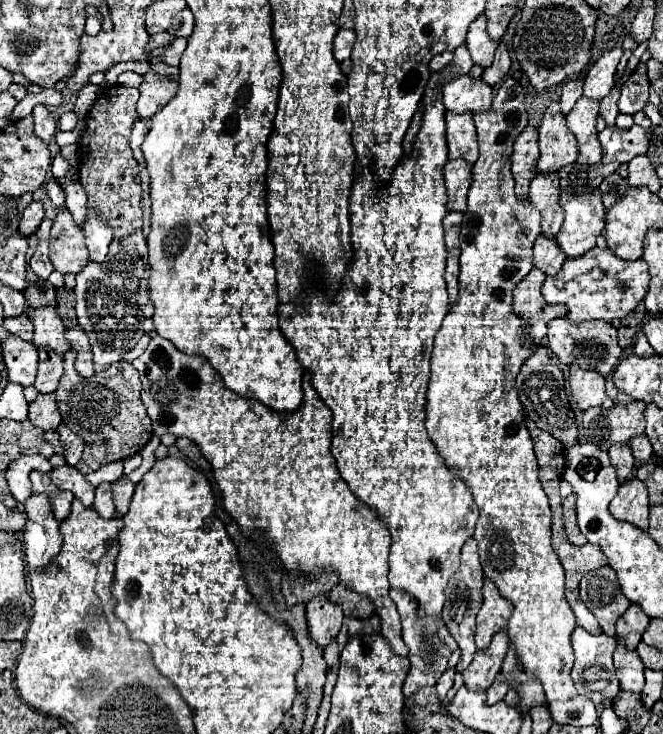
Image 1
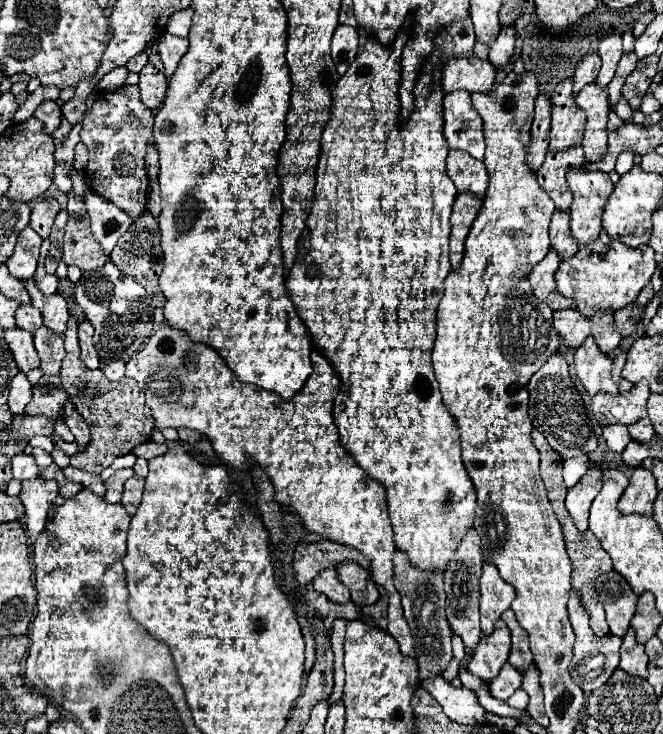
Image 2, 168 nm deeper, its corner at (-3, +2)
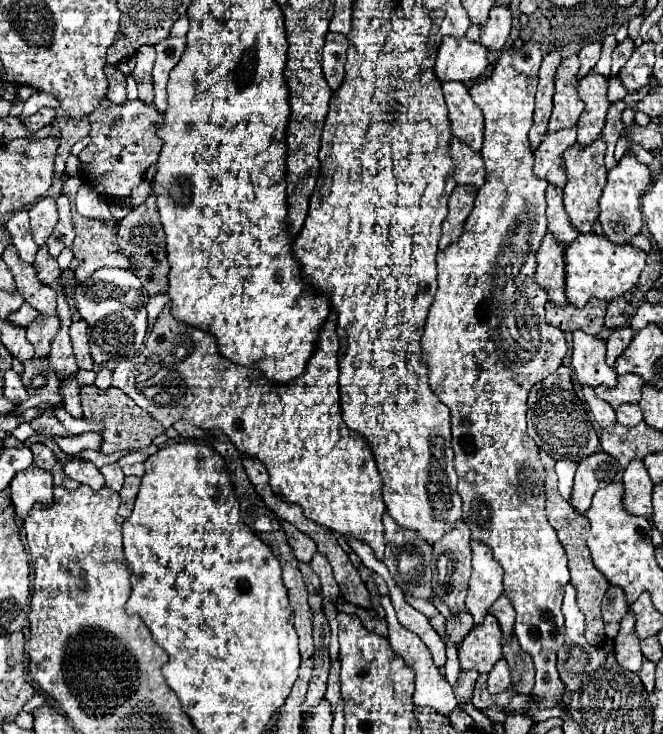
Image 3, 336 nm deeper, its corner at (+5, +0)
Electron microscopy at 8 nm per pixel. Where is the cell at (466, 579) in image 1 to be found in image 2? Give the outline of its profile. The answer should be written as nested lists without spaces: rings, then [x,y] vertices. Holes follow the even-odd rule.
[[[468,529],[462,537],[456,555],[444,569],[444,589],[446,589],[446,617],[456,635],[462,637],[466,649],[474,653],[476,643],[480,641],[480,611],[478,611],[478,597],[480,597],[480,573],[482,573],[482,553],[480,553],[480,537],[474,529]]]

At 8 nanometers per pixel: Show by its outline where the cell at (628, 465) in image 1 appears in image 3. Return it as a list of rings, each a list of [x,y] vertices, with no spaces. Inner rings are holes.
[[[582,389],[584,391],[584,397],[586,397],[586,403],[588,403],[588,407],[590,407],[590,411],[592,411],[592,415],[594,415],[594,419],[596,419],[596,423],[600,425],[600,429],[604,431],[608,431],[608,429],[612,429],[612,423],[616,423],[616,415],[614,415],[614,409],[604,401],[604,399],[598,399],[596,395],[594,395],[594,389]]]

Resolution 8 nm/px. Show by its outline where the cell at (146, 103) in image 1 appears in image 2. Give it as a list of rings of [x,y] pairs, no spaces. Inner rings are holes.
[[[158,53],[148,55],[148,63],[140,71],[140,93],[144,105],[148,105],[152,111],[158,111],[164,103],[166,91],[168,91],[168,81],[164,77],[164,65],[160,61]]]

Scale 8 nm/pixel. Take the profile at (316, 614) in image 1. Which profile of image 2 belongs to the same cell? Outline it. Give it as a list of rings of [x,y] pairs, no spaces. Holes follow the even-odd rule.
[[[324,569],[324,573],[316,575],[316,581],[312,581],[312,587],[326,595],[334,603],[346,603],[350,601],[348,587],[336,577],[336,569]]]

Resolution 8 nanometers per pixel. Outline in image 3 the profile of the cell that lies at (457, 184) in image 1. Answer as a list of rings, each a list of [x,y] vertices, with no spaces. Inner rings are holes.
[[[460,139],[450,141],[450,157],[454,163],[454,181],[456,185],[472,185],[480,189],[484,185],[484,163],[482,155],[472,151],[466,143],[460,143]]]

